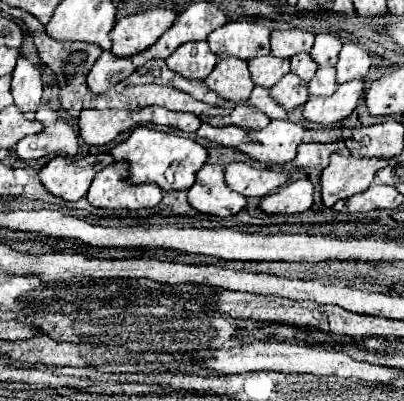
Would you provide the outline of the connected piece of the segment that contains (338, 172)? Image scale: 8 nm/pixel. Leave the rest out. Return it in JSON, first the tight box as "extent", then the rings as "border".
{"extent":[321,155,387,207],"border":[[[331,155],[329,167],[321,173],[321,199],[325,207],[333,207],[339,199],[367,191],[375,173],[387,165],[385,159]]]}

